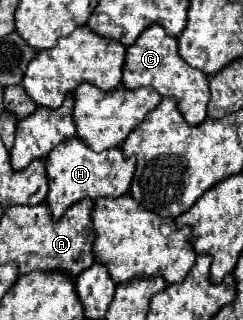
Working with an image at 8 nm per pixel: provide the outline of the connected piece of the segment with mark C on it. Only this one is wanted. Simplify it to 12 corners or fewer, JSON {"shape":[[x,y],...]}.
{"shape":[[150,26],[126,50],[122,86],[174,98],[190,126],[206,120],[208,76]]}

